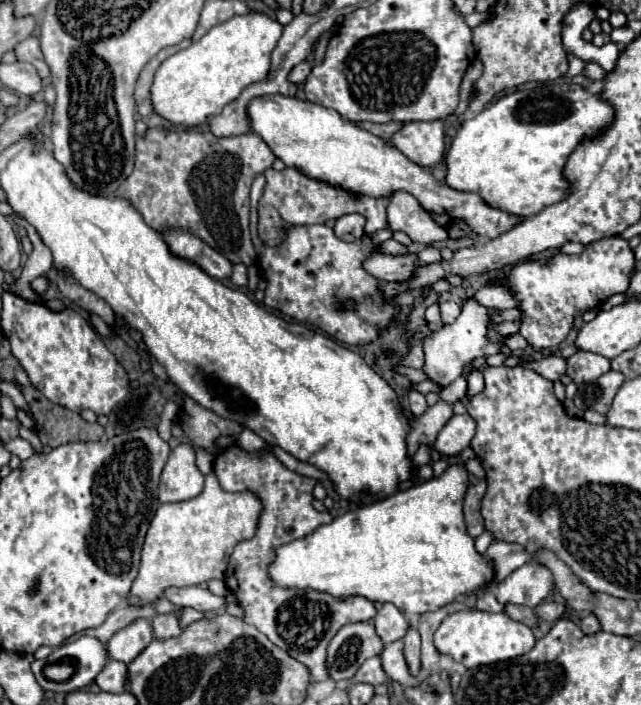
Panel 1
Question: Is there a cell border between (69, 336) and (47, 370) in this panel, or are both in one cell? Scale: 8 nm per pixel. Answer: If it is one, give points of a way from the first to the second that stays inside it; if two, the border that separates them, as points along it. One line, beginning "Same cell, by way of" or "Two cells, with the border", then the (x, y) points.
Same cell, by way of (74, 357)

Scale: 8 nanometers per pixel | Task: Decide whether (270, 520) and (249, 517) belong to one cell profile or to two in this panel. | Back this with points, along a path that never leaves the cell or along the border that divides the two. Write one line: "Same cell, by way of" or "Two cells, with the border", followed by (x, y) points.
Two cells, with the border (223, 488), (227, 492), (250, 490), (263, 503), (263, 511), (260, 511), (259, 527), (256, 527), (255, 536), (244, 542), (239, 542), (232, 553)

